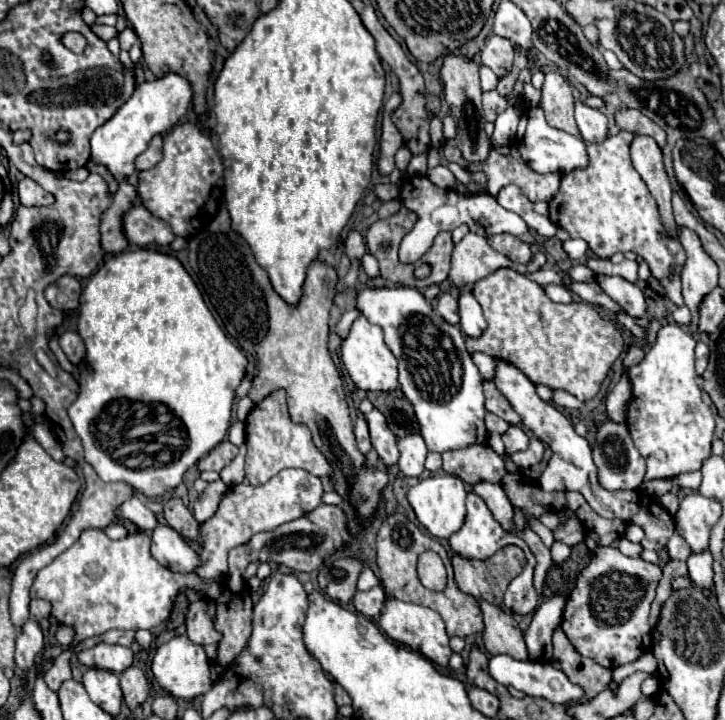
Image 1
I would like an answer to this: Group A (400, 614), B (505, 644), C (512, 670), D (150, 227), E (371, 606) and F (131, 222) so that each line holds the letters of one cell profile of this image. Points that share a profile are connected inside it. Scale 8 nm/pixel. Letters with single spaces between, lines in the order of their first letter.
A
B
C
D F
E

